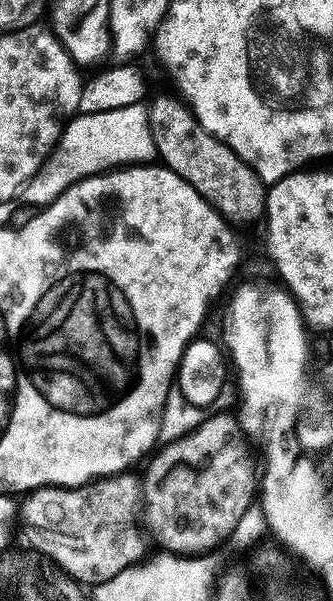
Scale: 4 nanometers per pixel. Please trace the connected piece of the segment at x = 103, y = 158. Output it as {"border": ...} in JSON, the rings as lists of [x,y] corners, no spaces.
{"border":[[[141,102],[99,113],[80,113],[66,123],[61,137],[65,139],[65,144],[57,141],[61,146],[61,156],[57,156],[57,160],[53,160],[53,164],[47,164],[49,165],[49,172],[37,172],[22,188],[19,197],[22,205],[28,206],[31,201],[35,200],[35,210],[37,210],[50,204],[55,197],[63,195],[73,185],[73,176],[78,176],[80,180],[84,180],[85,177],[96,176],[99,172],[108,172],[131,164],[147,164],[158,159],[155,138],[151,134],[151,126],[149,125],[149,109]]]}

